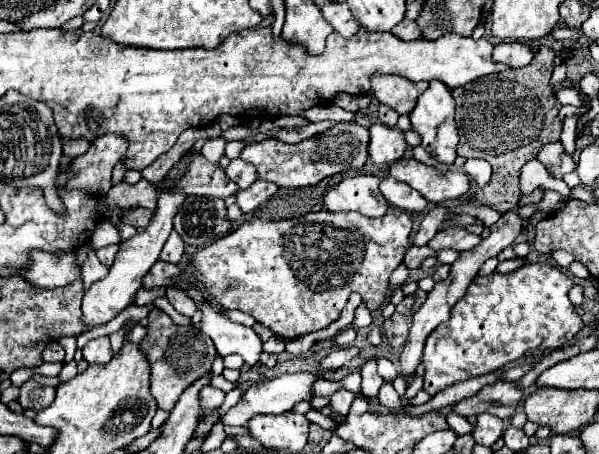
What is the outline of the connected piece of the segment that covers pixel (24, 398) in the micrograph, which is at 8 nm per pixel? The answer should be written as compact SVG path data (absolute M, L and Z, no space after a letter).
M27 381L21 385L21 395L19 395L19 405L23 409L35 409L35 411L41 411L45 409L47 405L51 405L51 401L55 399L55 389L53 387L45 387L45 385L39 385L37 381Z

